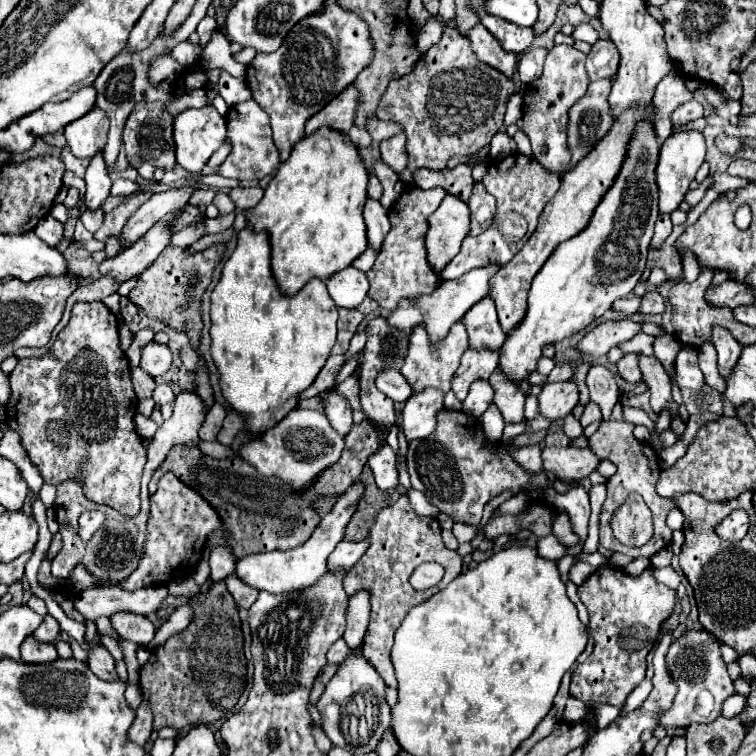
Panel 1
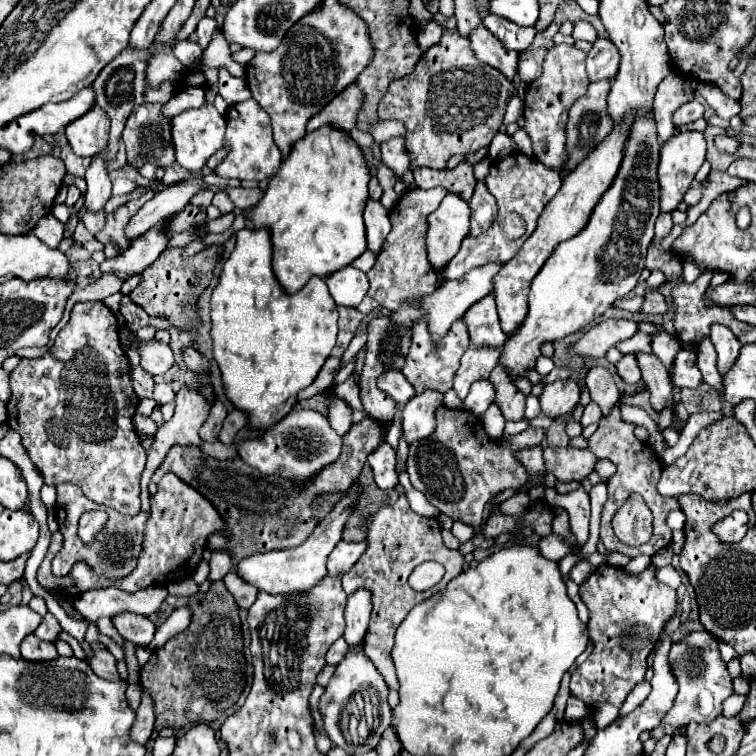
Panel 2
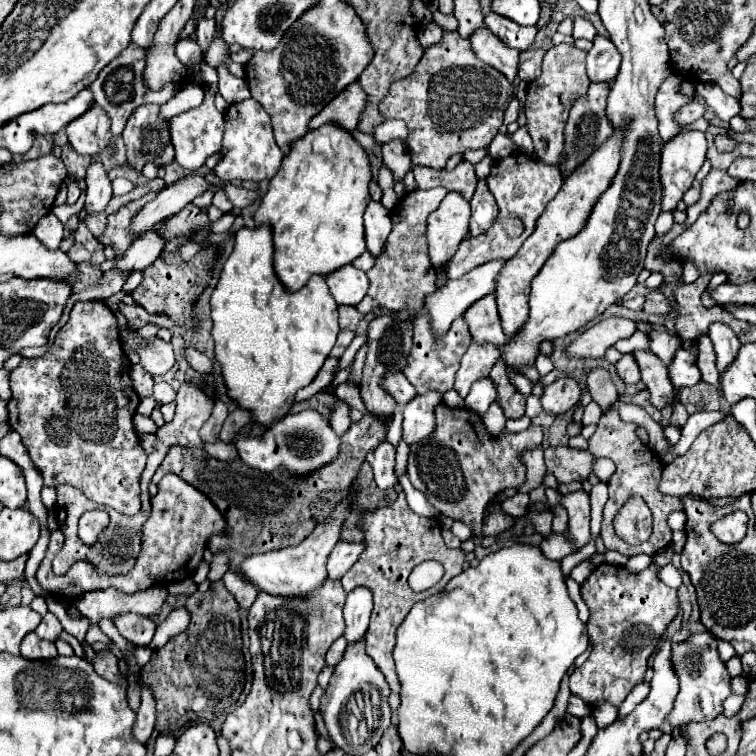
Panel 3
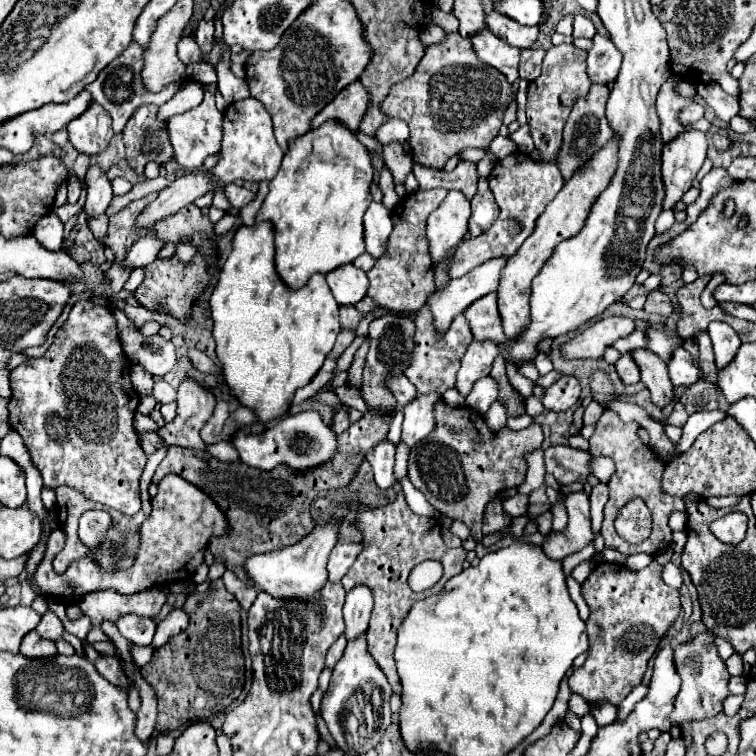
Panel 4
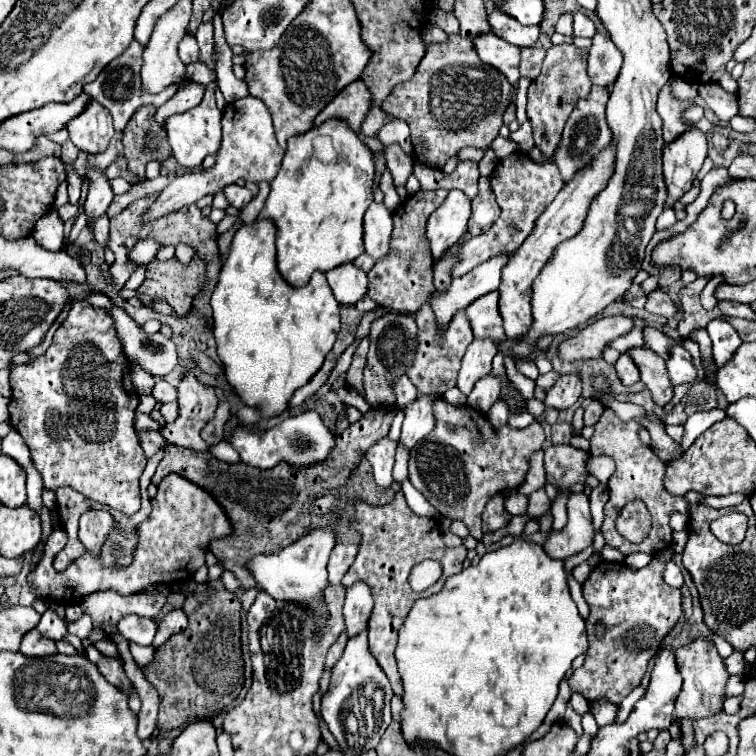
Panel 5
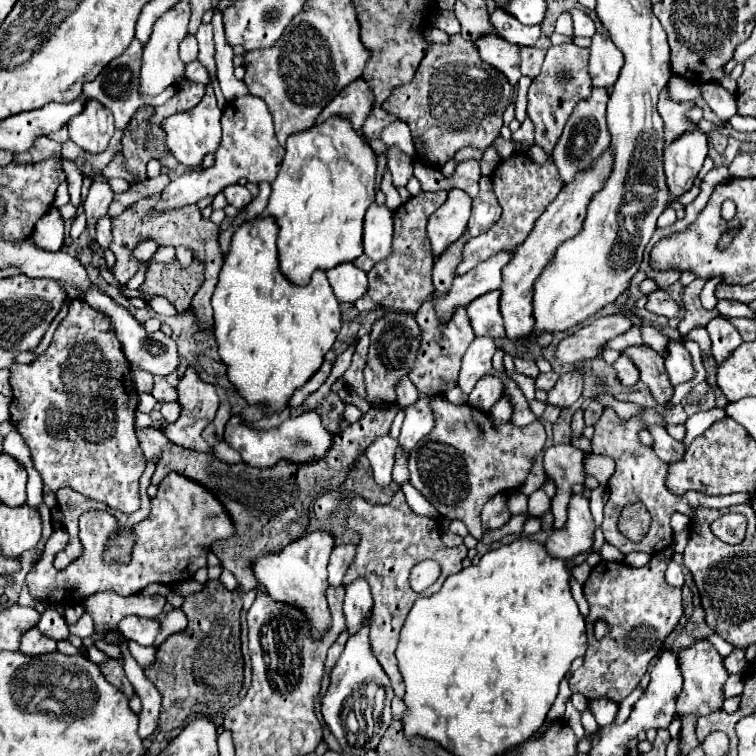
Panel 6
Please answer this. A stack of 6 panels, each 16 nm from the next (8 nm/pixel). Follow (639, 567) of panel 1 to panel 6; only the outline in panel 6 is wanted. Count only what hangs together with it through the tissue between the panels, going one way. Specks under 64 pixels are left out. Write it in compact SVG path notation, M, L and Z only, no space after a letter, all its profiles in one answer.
M631 552L625 555L623 562L631 567L643 567L651 559L651 555L643 552Z

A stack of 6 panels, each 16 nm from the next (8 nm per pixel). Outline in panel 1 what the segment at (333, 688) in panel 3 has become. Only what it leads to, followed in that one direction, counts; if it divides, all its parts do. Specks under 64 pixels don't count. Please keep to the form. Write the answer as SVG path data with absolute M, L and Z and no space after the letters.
M362 654L350 656L348 660L344 660L344 662L340 664L336 676L326 684L326 690L324 690L324 694L320 696L320 700L318 700L318 704L316 704L316 708L318 708L318 712L320 712L320 716L322 716L322 728L324 728L326 736L330 738L330 742L332 742L334 746L340 746L340 748L346 748L346 750L350 748L350 744L346 742L346 738L344 738L344 734L342 734L342 730L340 730L342 708L348 706L348 704L354 700L356 694L364 694L366 690L374 690L374 696L376 696L376 700L378 700L378 724L376 724L376 728L374 728L374 734L368 736L368 750L374 750L374 748L376 748L376 744L380 742L380 736L382 736L384 730L388 728L388 720L390 720L390 706L388 706L388 702L384 700L384 688L386 688L386 684L380 680L380 676L376 676L372 664L368 664L368 660L362 658Z

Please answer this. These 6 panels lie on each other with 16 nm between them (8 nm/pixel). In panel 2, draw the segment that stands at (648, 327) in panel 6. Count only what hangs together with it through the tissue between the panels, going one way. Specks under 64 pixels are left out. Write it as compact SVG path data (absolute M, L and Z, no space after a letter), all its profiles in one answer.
M660 332L660 334L654 334L654 342L652 342L652 350L654 350L654 356L668 368L670 372L670 366L672 366L672 360L676 358L676 352L682 348L680 340L676 336L670 336L668 332Z

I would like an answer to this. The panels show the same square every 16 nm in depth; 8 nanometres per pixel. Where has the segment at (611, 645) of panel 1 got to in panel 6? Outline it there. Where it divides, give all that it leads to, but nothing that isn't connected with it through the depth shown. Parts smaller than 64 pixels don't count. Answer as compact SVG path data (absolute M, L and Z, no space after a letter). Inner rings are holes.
M652 556L652 560L644 568L630 568L624 562L606 562L606 560L600 560L600 564L592 568L588 580L584 582L584 598L590 604L590 614L586 618L588 652L584 664L568 678L572 692L584 694L588 700L598 700L606 694L606 698L616 700L620 704L640 684L644 672L648 670L648 662L660 652L664 638L674 630L674 626L682 618L682 592L680 588L666 584L664 580L666 564L668 560ZM596 620L604 620L610 626L610 632L602 640L594 638Z

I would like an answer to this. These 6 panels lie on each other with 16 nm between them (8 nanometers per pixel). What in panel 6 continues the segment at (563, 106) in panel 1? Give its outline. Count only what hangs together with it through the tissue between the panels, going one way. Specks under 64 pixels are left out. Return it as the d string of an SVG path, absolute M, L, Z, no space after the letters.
M560 44L552 46L546 52L542 72L538 78L532 80L528 88L528 116L534 124L534 142L552 156L552 150L556 146L556 140L560 138L560 132L578 104L578 100L590 96L592 92L592 78L588 74L588 48L578 48L574 44Z

